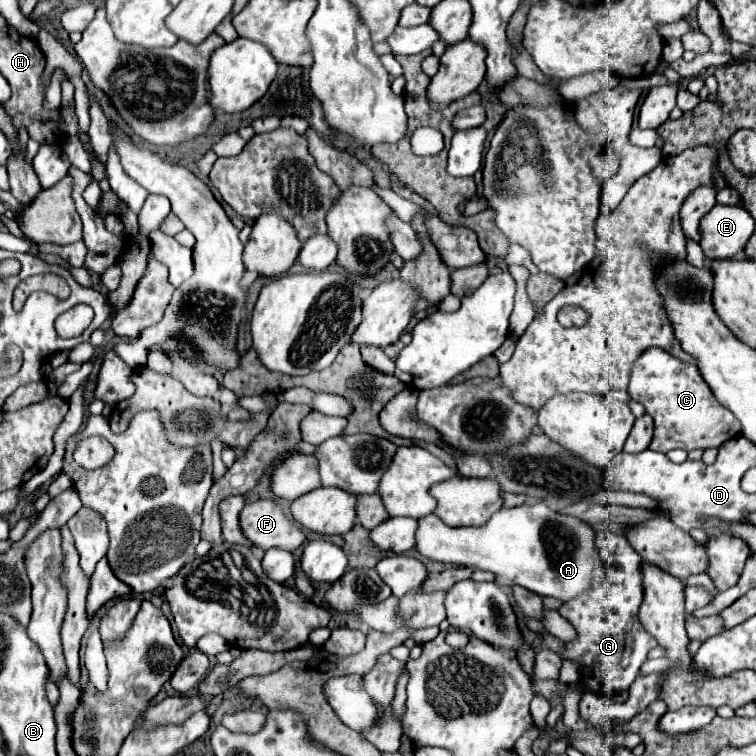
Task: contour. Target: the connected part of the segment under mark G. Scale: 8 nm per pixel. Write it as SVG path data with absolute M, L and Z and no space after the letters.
M598 532L596 536L600 558L606 566L606 578L600 584L592 584L582 596L564 602L560 606L560 614L576 628L578 638L570 644L564 644L564 656L582 664L584 674L584 688L596 690L596 684L606 684L610 690L620 692L628 690L630 684L636 680L640 666L646 660L646 654L656 646L656 640L638 624L638 608L644 600L644 588L642 588L642 558L634 548L630 548L630 542L624 536L614 536L612 532Z

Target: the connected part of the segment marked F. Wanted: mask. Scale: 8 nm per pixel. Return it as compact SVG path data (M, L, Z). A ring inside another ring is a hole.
M258 500L246 504L240 512L240 526L244 536L260 550L284 548L294 552L306 542L304 530L294 522L280 504L272 500Z

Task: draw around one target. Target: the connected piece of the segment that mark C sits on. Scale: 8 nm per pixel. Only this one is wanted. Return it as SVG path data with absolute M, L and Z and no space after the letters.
M660 348L646 350L632 368L628 394L632 400L644 404L646 412L654 418L654 436L650 450L670 452L674 448L694 450L694 448L718 448L722 442L740 434L740 424L728 408L718 404L710 386L702 380L702 374L694 364L686 364L670 356Z

